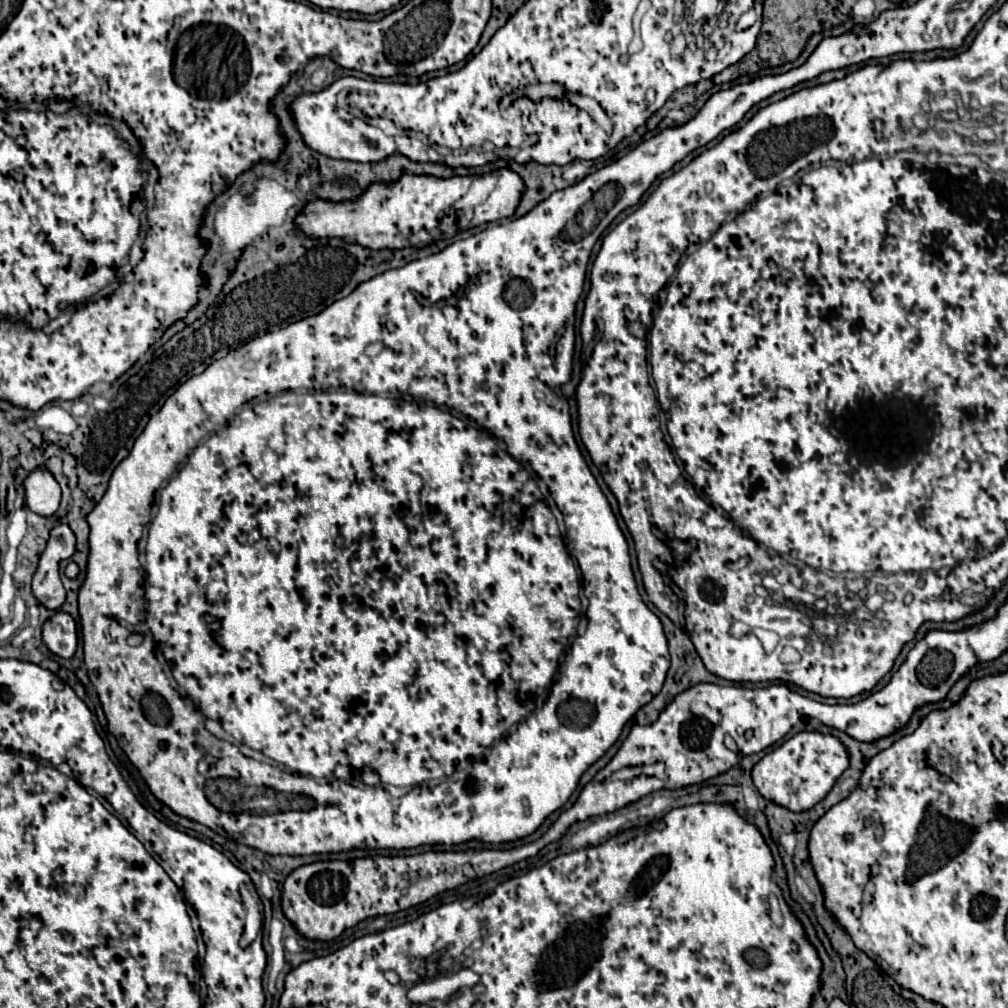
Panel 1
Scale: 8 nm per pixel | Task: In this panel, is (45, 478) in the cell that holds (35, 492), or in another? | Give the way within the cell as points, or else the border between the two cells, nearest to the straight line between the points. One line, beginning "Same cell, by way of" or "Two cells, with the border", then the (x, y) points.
Same cell, by way of (43, 487)

